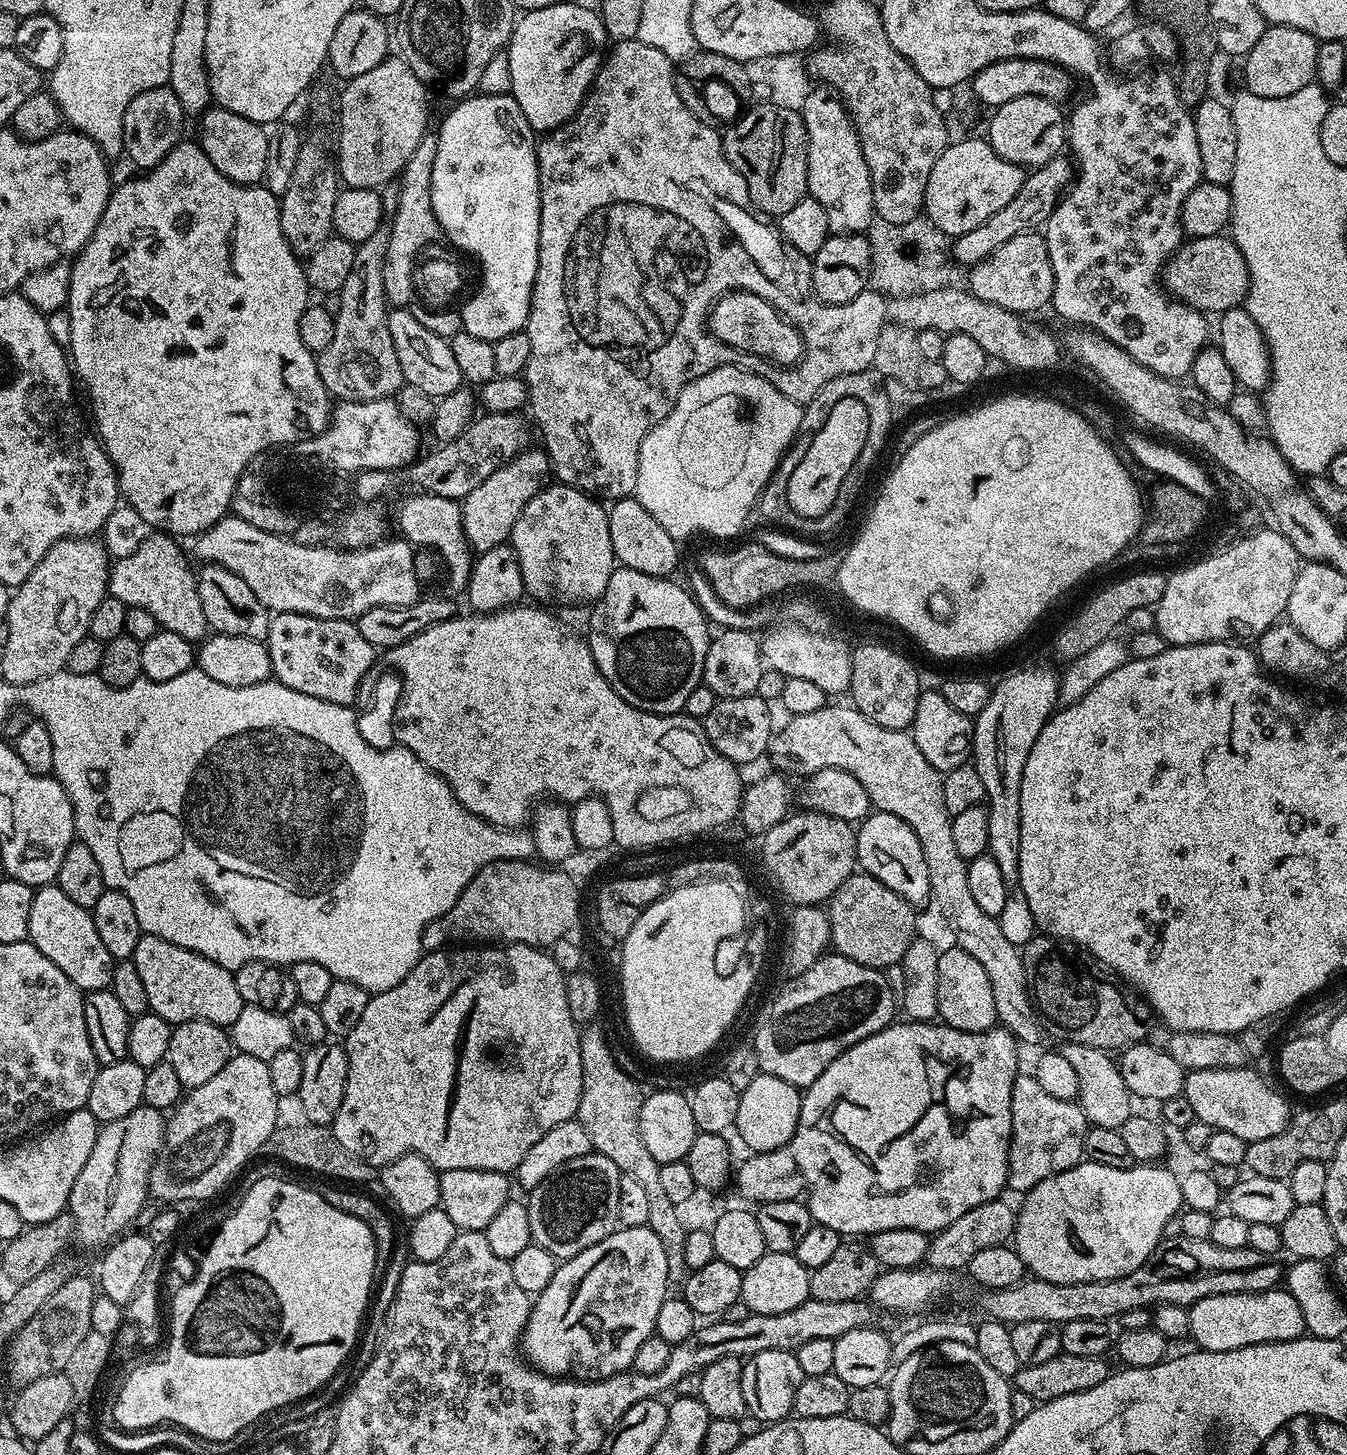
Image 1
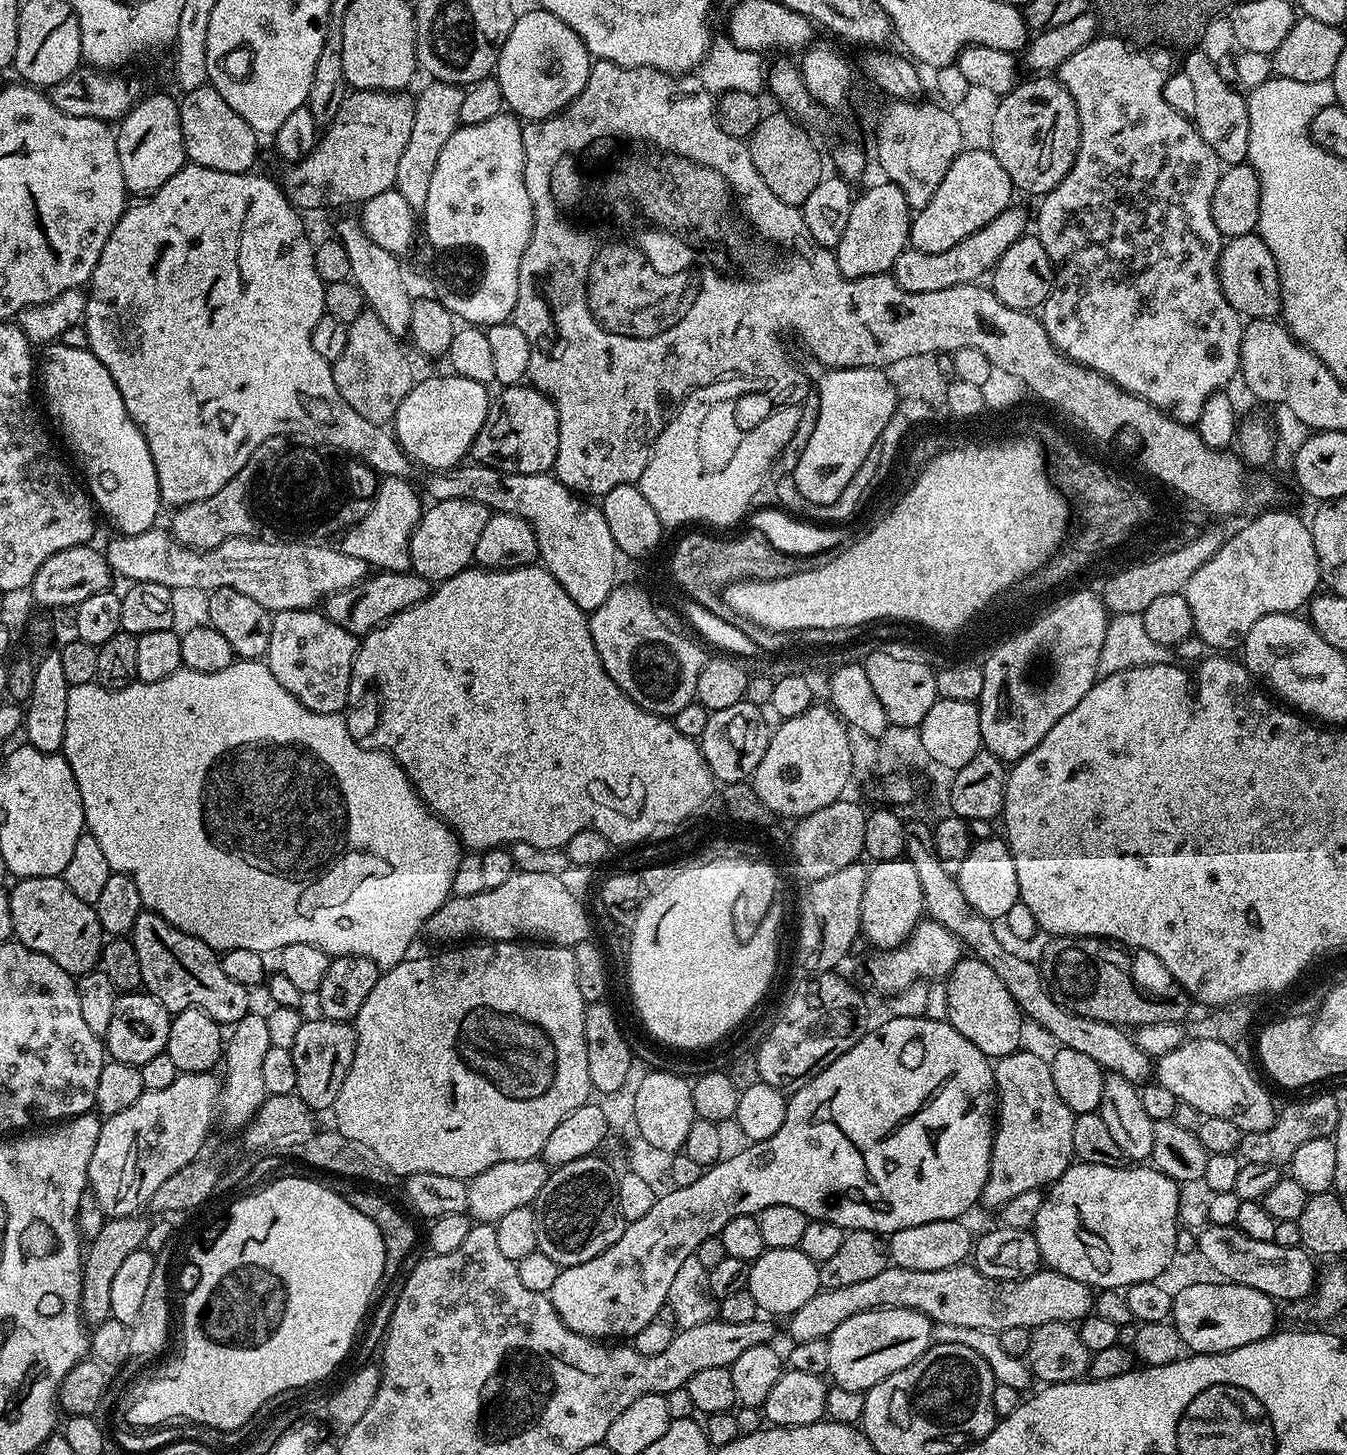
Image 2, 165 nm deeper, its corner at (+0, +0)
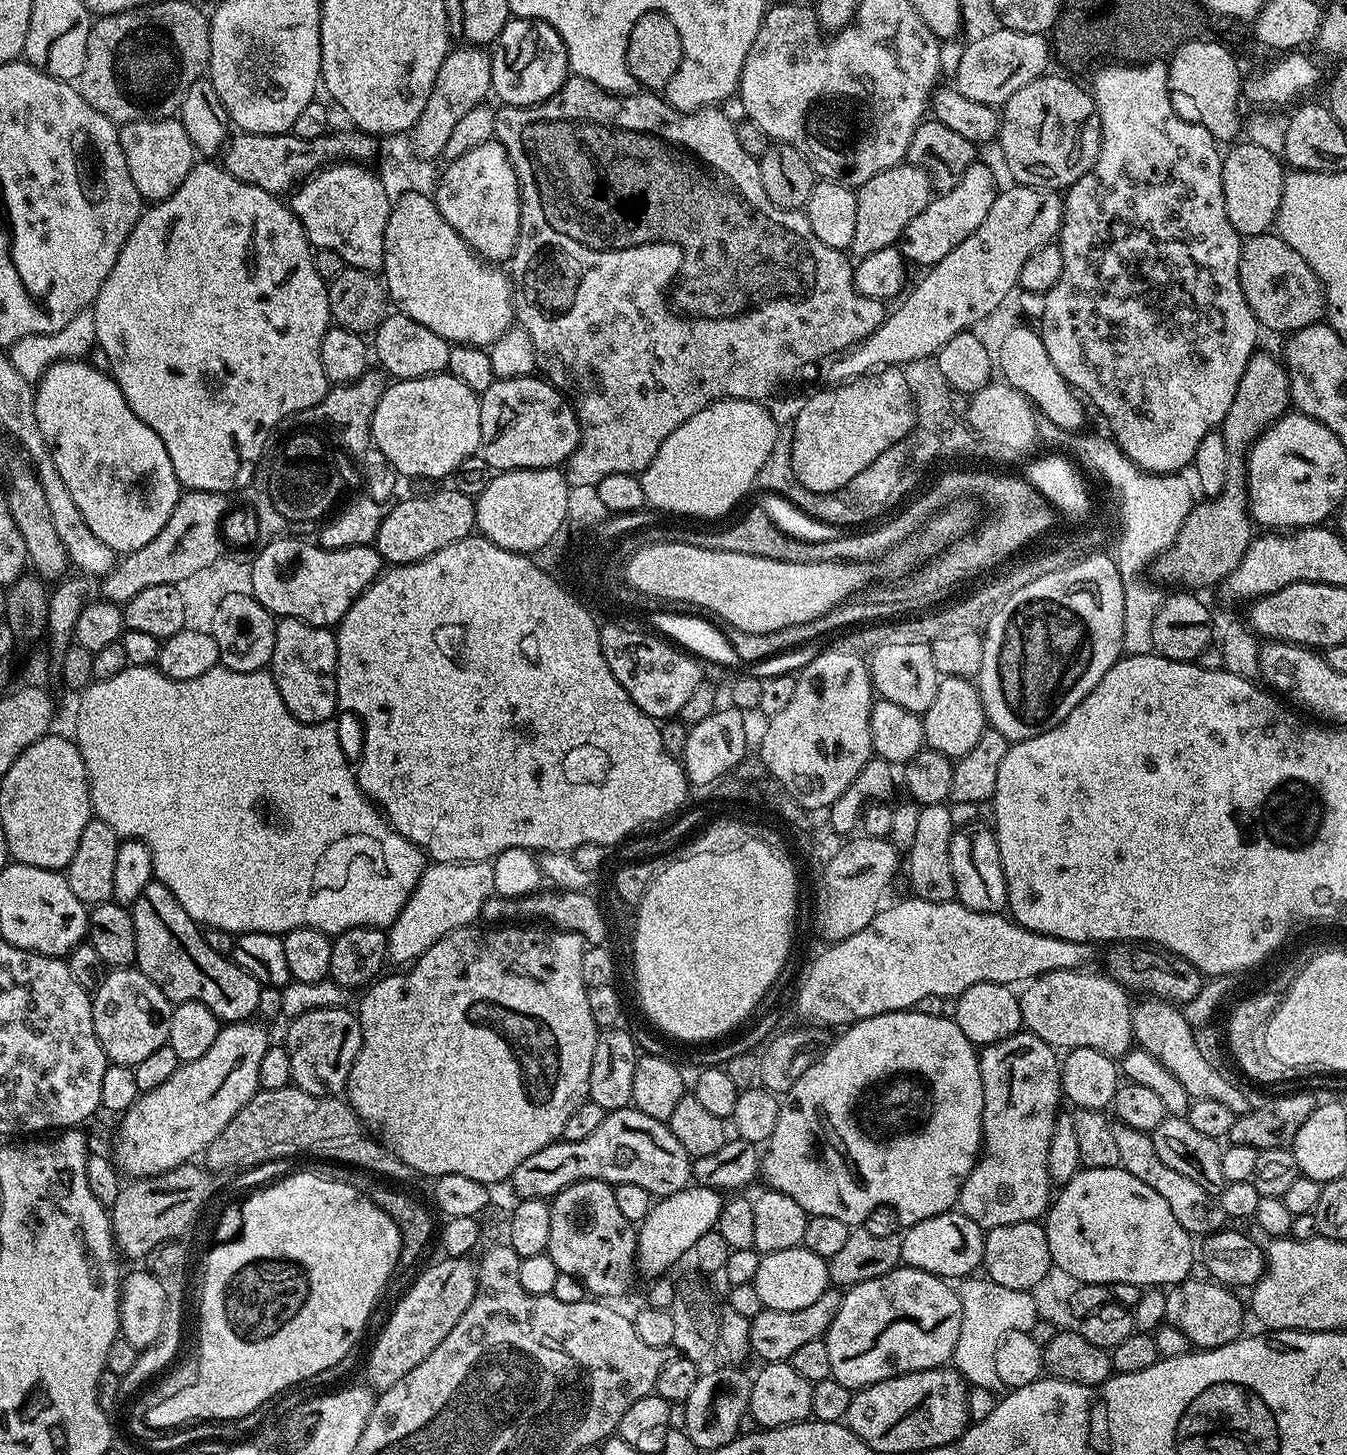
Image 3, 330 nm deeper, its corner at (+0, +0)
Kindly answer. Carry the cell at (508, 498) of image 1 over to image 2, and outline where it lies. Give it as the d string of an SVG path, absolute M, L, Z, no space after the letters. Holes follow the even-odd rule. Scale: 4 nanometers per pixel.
M445 498L429 505L421 511L420 525L414 530L408 549L412 559L411 571L439 582L454 578L454 574L463 572L475 561L475 547L486 527L490 510L484 504L459 498Z

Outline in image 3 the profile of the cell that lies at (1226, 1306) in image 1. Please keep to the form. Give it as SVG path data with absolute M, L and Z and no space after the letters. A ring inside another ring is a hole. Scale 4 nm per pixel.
M1186 1279L1167 1293L1165 1312L1167 1323L1182 1330L1182 1334L1186 1334L1189 1345L1200 1350L1226 1346L1232 1340L1239 1340L1245 1331L1246 1308L1245 1305L1244 1308L1240 1305L1239 1298L1235 1296L1237 1293L1211 1279L1196 1279Z

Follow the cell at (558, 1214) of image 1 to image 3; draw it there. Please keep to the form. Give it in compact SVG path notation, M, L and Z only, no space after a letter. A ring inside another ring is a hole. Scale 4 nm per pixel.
M583 1180L566 1186L551 1197L550 1242L548 1257L565 1276L572 1276L584 1285L592 1298L624 1296L638 1277L636 1262L637 1229L618 1210L613 1185L605 1180Z

